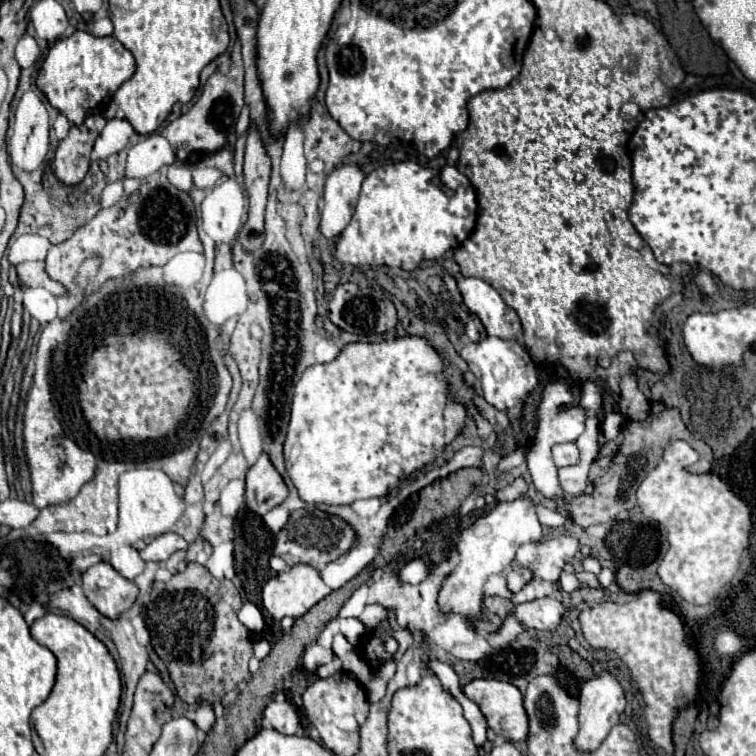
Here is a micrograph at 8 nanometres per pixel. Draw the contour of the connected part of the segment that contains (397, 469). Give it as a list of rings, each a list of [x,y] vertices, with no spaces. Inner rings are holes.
[[[405,335],[405,337],[395,337],[391,341],[381,341],[381,343],[349,343],[341,349],[341,353],[333,361],[307,367],[303,377],[295,385],[289,433],[285,439],[285,467],[287,467],[289,479],[299,491],[299,497],[307,503],[325,503],[325,505],[351,505],[357,499],[385,497],[399,485],[399,481],[421,471],[425,465],[431,465],[443,453],[443,449],[449,443],[453,443],[457,435],[461,435],[465,427],[465,419],[467,419],[467,409],[455,401],[455,397],[449,391],[447,381],[441,379],[443,371],[445,371],[445,363],[441,355],[421,335]]]

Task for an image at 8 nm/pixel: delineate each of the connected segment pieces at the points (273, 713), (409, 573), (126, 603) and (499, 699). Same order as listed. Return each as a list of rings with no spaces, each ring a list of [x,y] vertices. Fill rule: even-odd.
[[[277,693],[273,701],[267,705],[263,717],[283,735],[295,735],[301,727],[297,707],[285,697],[285,693]]]
[[[413,559],[399,573],[401,581],[405,583],[421,583],[427,575],[429,575],[429,565],[423,559]]]
[[[101,561],[83,573],[83,591],[89,603],[105,617],[117,619],[137,599],[137,585]]]
[[[475,679],[463,687],[463,693],[479,705],[489,727],[507,741],[525,741],[529,717],[523,707],[521,691],[497,679]]]

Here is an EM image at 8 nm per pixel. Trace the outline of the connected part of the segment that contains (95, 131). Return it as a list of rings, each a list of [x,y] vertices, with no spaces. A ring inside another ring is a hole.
[[[89,115],[83,125],[73,125],[69,135],[59,143],[53,159],[53,171],[63,183],[75,185],[85,177],[91,163],[89,157],[93,143],[105,123],[103,115]]]

